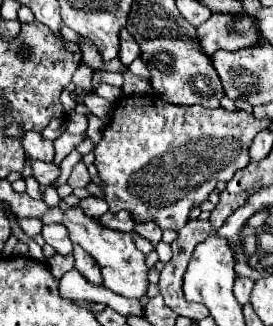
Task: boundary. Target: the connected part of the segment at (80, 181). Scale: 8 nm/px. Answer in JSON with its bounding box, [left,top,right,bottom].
[67,161,91,187]

